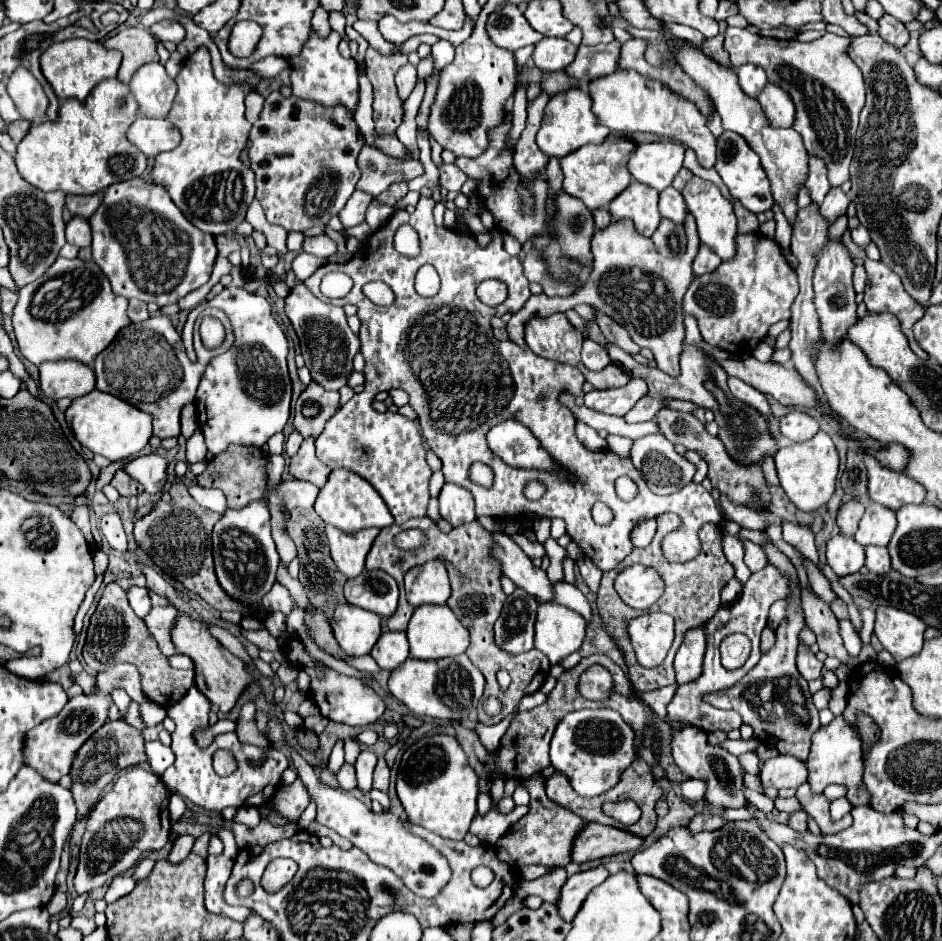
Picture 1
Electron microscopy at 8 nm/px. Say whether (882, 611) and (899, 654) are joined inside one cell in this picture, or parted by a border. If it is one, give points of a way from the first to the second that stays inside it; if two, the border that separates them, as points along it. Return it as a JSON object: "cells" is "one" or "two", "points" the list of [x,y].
{"cells":"one","points":[[892,648]]}

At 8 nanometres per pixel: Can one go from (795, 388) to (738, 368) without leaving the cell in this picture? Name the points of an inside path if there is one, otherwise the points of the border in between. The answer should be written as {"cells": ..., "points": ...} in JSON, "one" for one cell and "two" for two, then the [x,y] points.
{"cells":"one","points":[[771,374]]}

